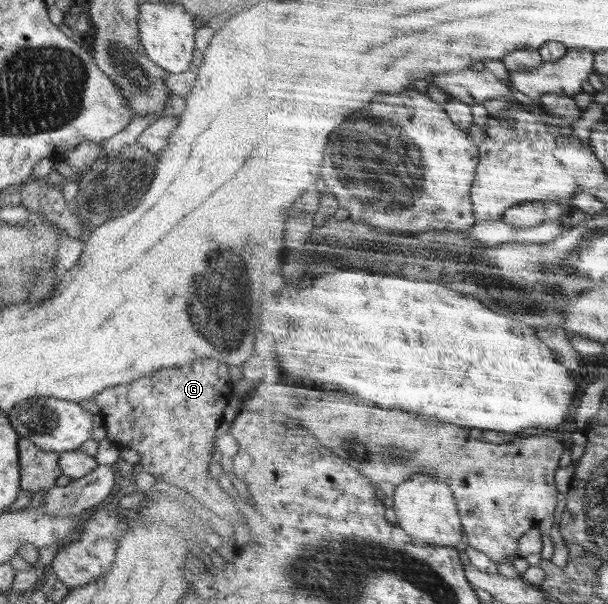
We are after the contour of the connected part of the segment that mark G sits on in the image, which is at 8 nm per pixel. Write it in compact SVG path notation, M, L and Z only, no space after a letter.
M199 358L185 366L157 370L155 374L132 383L104 388L92 399L100 406L100 414L106 427L106 438L120 450L131 448L141 456L143 471L152 474L157 481L167 482L186 490L213 510L213 496L219 496L219 483L209 475L209 461L213 454L215 431L229 417L234 406L229 396L229 368L215 358Z

